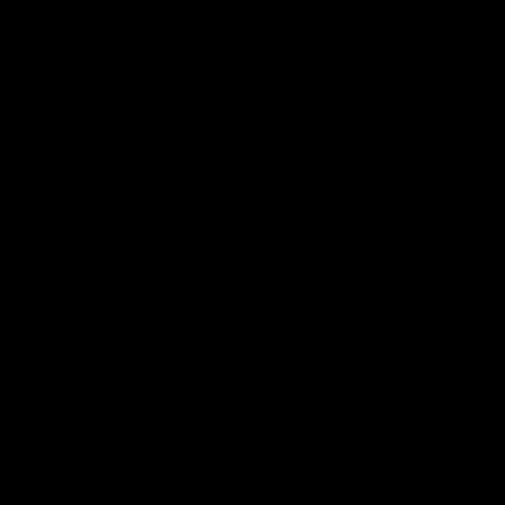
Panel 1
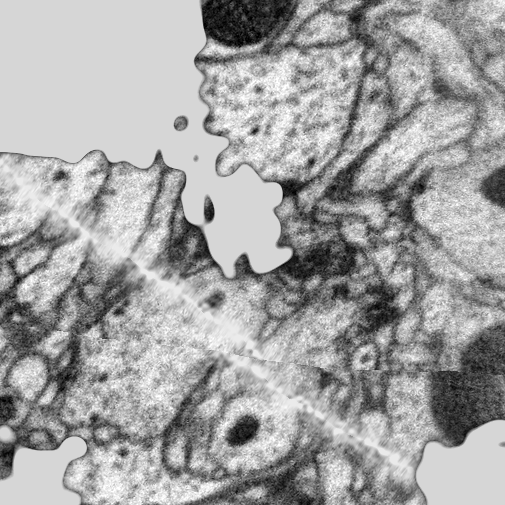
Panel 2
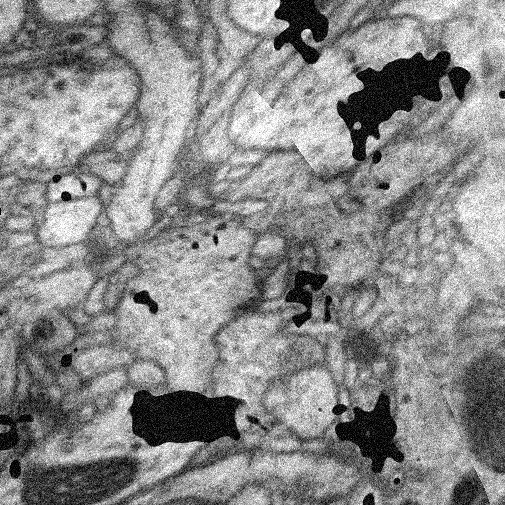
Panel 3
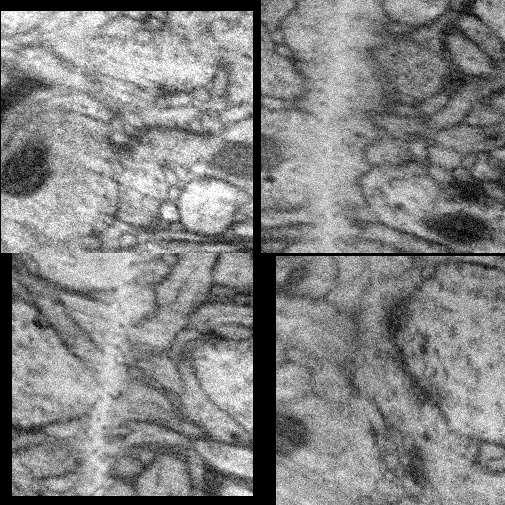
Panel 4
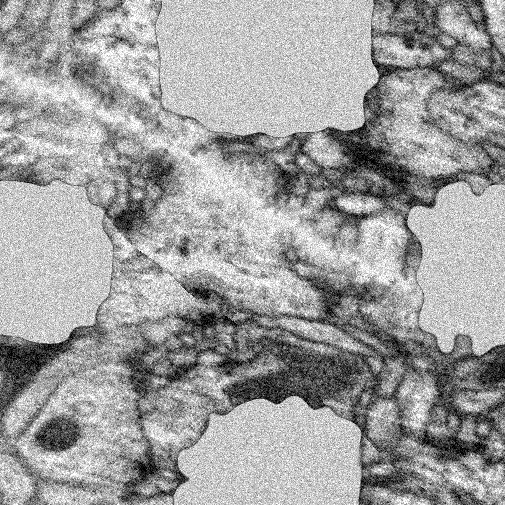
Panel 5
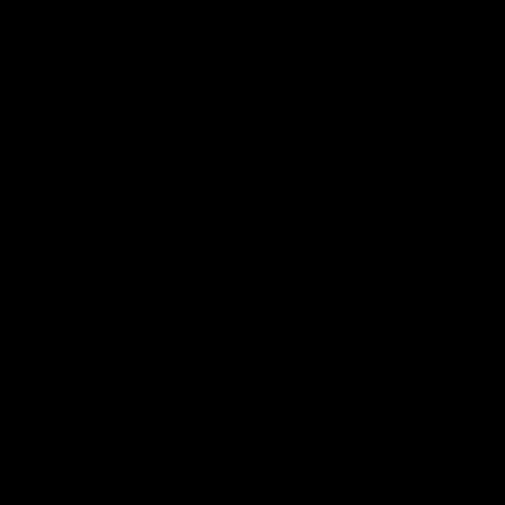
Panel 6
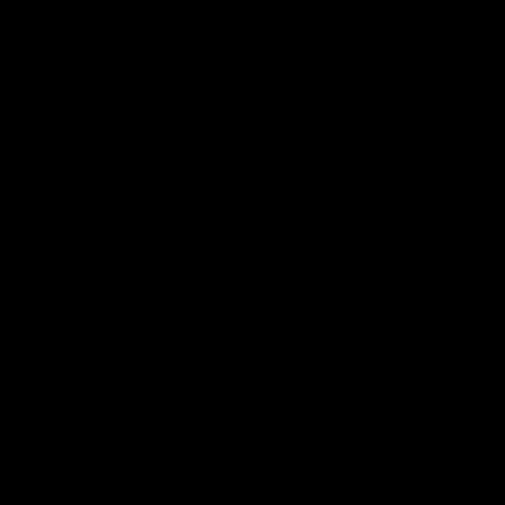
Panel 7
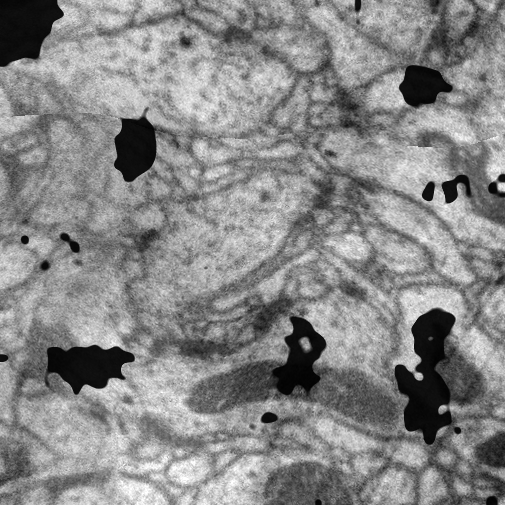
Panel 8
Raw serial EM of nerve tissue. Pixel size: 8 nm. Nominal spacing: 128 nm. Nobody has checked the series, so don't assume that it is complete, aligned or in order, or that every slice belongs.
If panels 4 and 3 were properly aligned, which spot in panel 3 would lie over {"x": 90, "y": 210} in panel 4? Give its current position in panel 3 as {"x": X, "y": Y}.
{"x": 420, "y": 439}

